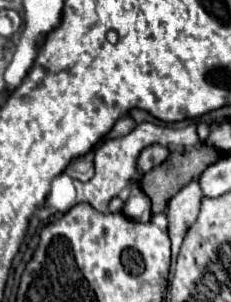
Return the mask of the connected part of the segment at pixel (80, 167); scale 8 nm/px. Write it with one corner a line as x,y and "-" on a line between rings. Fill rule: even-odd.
86,153
74,161
70,161
70,165
66,167
66,173
78,181
88,181
94,175
94,163
92,163
94,153

